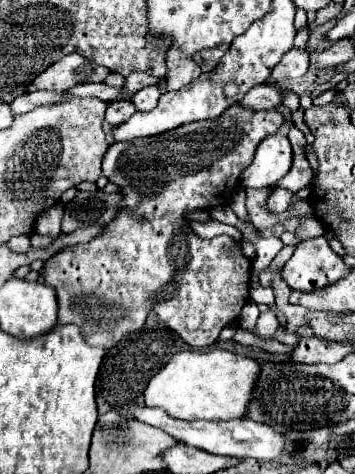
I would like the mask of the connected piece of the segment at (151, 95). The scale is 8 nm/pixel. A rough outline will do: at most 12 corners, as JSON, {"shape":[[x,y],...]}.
{"shape":[[157,85],[137,92],[131,102],[137,110],[153,110],[161,91]]}

